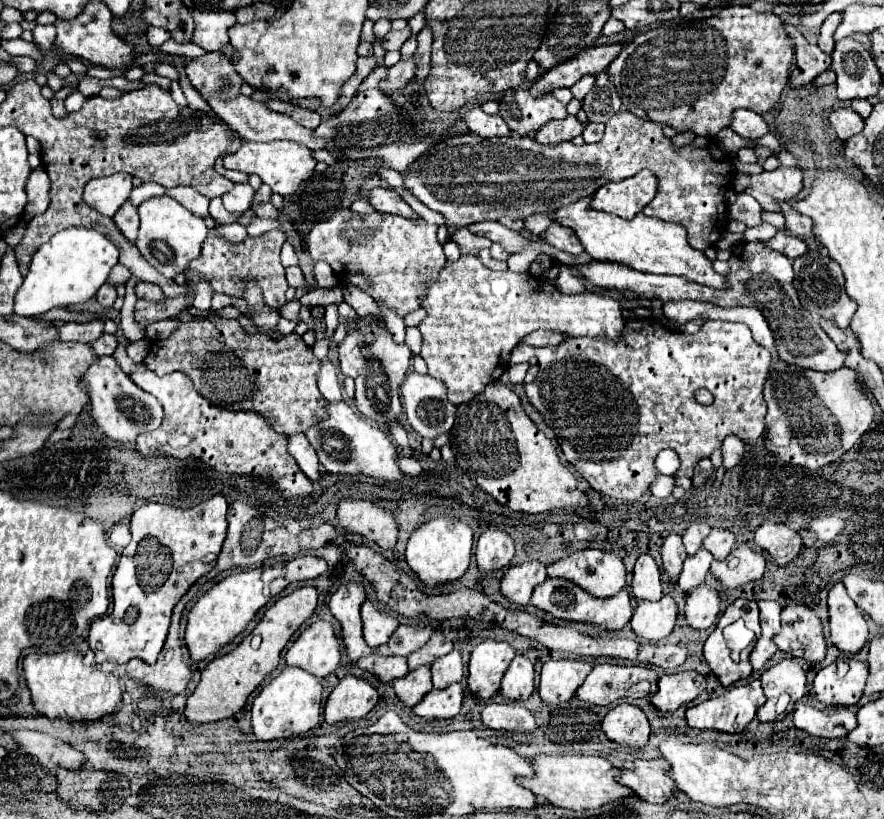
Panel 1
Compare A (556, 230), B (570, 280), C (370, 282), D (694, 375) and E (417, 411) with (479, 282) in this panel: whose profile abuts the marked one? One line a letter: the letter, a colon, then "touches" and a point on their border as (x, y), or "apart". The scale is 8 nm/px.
A: apart
B: touches (567, 293)
C: touches (430, 283)
D: touches (600, 338)
E: touches (446, 388)

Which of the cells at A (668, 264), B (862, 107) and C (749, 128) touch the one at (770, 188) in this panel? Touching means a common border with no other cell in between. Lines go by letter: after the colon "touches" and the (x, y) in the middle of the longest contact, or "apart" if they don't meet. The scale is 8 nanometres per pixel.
A: apart
B: apart
C: apart

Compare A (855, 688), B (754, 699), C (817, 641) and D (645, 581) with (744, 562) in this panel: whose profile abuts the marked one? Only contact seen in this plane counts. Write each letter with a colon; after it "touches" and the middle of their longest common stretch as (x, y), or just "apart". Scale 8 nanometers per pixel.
A: apart
B: apart
C: apart
D: apart

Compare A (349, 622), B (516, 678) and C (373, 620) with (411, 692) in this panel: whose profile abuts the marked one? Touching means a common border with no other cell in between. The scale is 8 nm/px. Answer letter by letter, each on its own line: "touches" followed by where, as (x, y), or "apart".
A: apart
B: apart
C: apart

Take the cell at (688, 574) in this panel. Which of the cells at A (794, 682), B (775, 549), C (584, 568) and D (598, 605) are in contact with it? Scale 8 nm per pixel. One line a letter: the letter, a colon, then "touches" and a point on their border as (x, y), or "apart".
A: apart
B: apart
C: apart
D: apart

